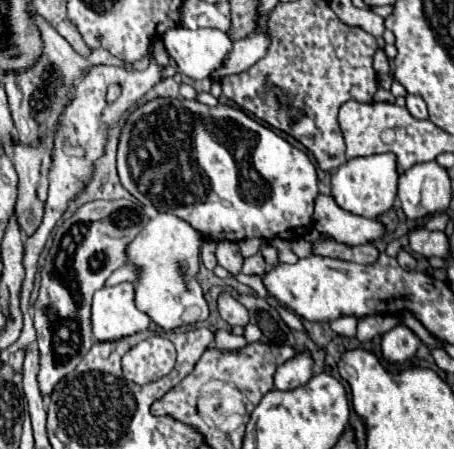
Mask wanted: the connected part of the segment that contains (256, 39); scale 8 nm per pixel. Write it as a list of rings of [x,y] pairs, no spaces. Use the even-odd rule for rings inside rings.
[[[252,34],[248,38],[236,40],[232,44],[232,50],[226,54],[224,62],[210,74],[210,78],[222,80],[224,76],[232,76],[248,70],[254,62],[258,62],[266,54],[268,44],[270,40],[264,34]]]

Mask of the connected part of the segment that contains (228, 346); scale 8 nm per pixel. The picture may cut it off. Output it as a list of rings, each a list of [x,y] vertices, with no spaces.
[[[216,330],[214,332],[214,348],[218,348],[218,350],[240,350],[246,344],[248,342],[244,340],[244,336],[236,336],[228,330]]]

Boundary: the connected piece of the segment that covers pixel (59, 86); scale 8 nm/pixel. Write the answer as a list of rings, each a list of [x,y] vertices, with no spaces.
[[[30,10],[30,20],[36,24],[40,32],[44,50],[34,66],[26,70],[8,70],[2,78],[2,84],[8,94],[8,106],[10,106],[10,114],[18,132],[18,140],[24,140],[24,144],[28,144],[28,140],[36,140],[36,136],[44,136],[44,140],[52,144],[54,134],[56,134],[56,120],[60,118],[64,104],[68,104],[70,100],[70,90],[74,88],[74,80],[84,74],[84,66],[94,66],[94,64],[122,66],[122,64],[116,56],[104,50],[96,50],[86,60],[84,56],[76,54],[72,46],[34,10]]]

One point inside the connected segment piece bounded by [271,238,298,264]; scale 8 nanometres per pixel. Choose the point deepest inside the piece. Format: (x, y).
(285, 255)

